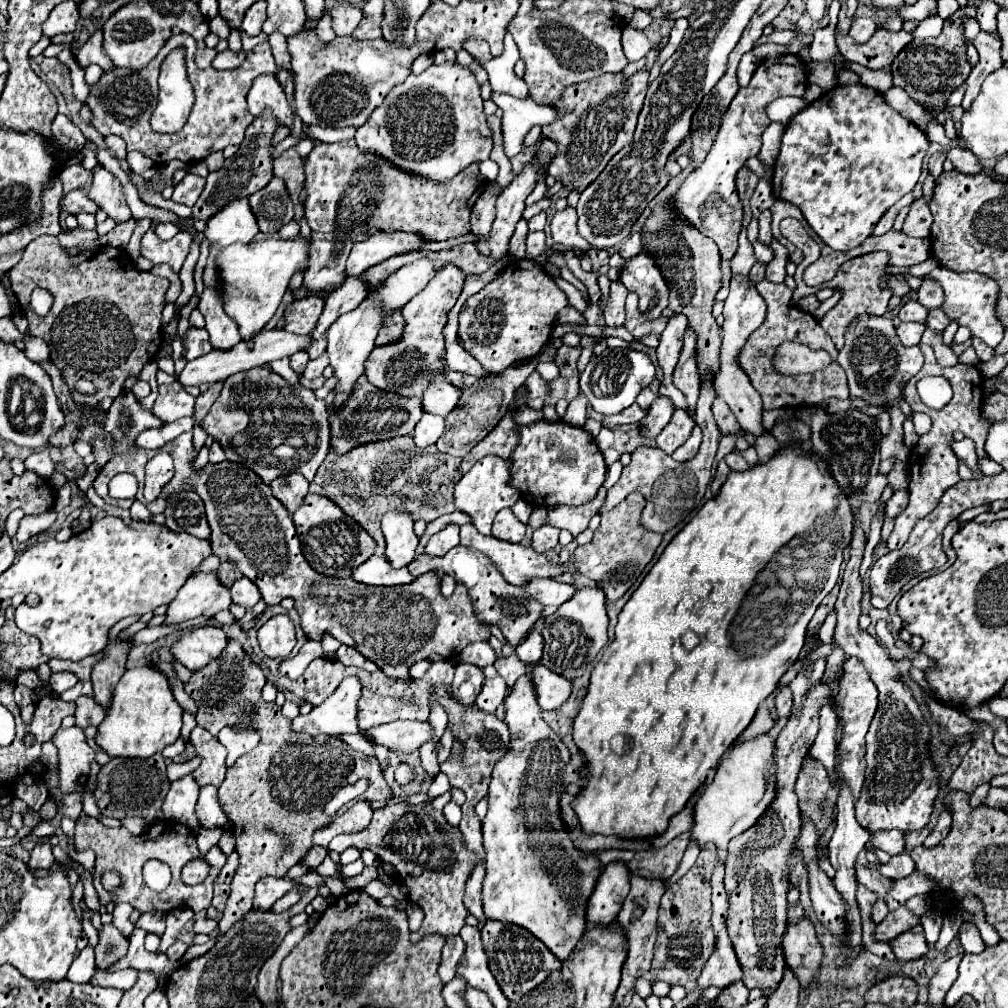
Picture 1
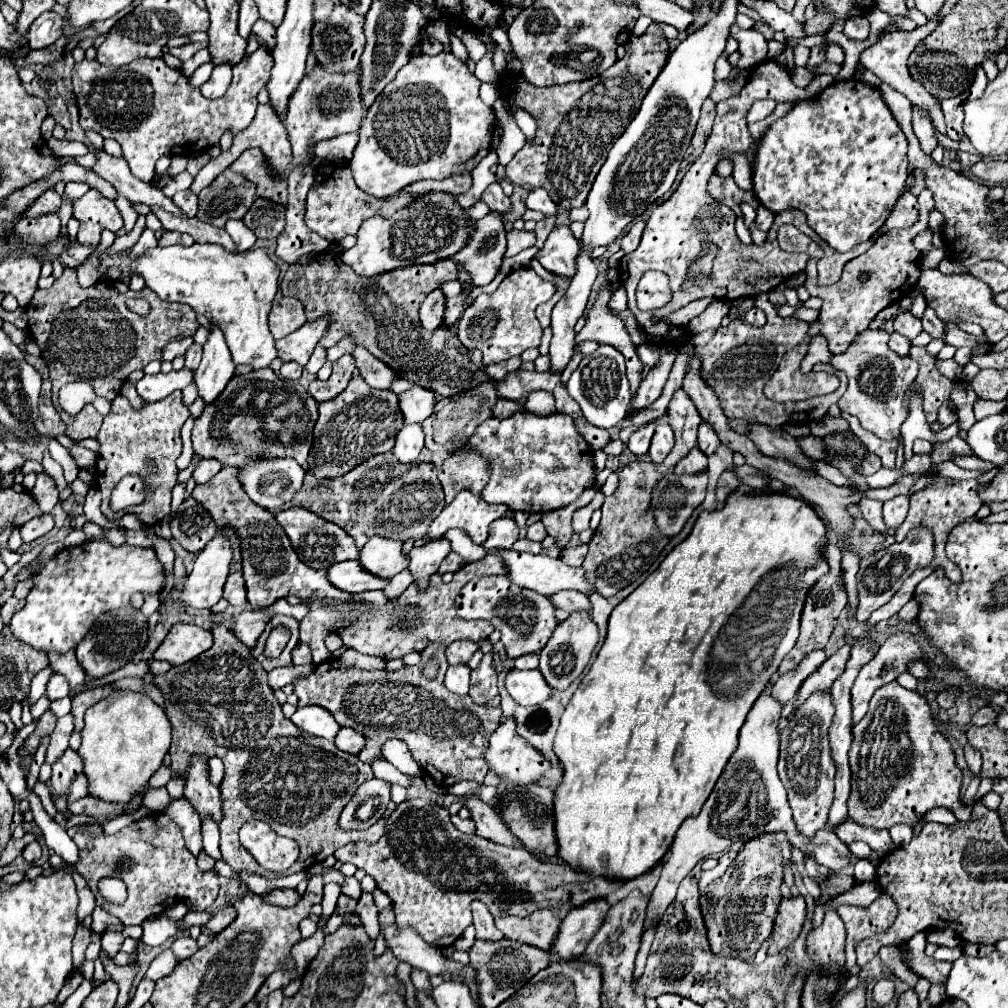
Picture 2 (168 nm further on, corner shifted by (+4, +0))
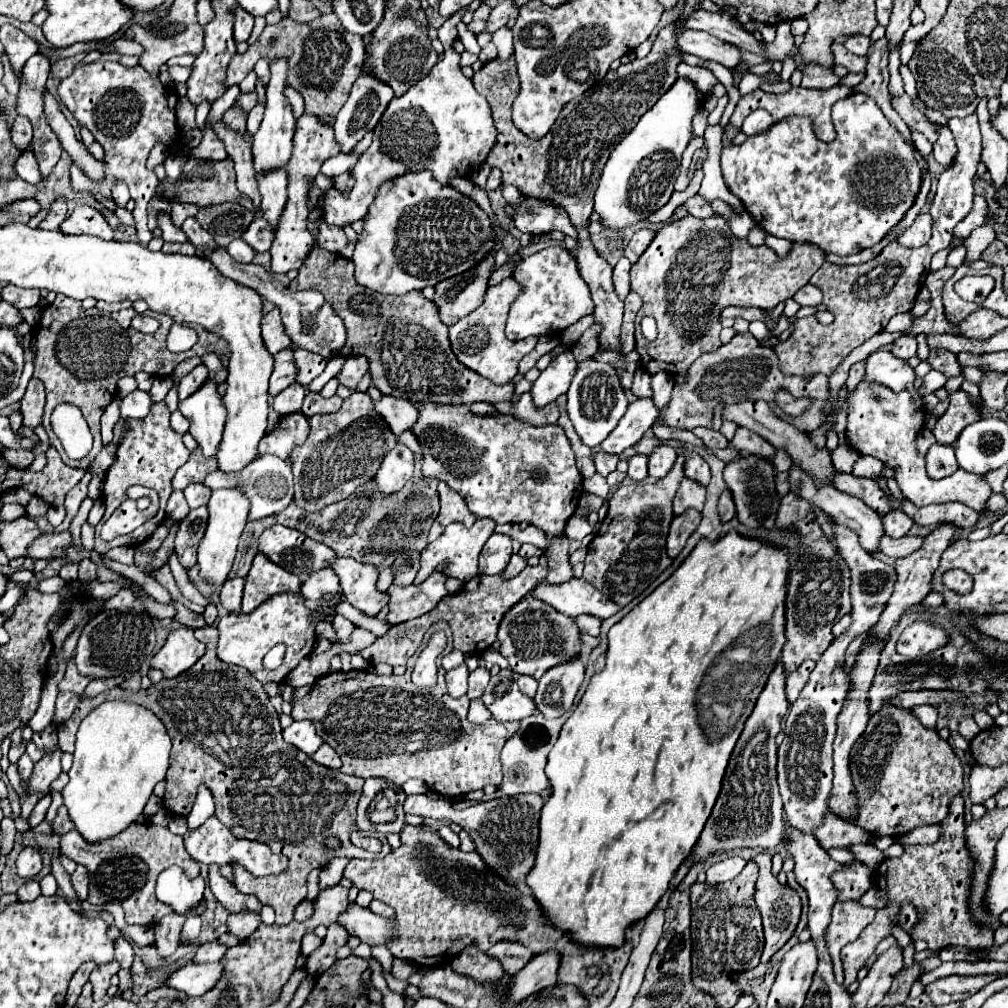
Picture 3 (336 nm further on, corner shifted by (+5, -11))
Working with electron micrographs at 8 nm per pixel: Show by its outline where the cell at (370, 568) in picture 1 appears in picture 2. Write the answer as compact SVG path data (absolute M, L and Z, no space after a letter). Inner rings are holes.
M357 560L337 562L331 568L327 568L327 580L335 588L351 594L365 592L365 590L381 590L387 584L387 580L375 580L375 576L367 576L367 572L359 568Z

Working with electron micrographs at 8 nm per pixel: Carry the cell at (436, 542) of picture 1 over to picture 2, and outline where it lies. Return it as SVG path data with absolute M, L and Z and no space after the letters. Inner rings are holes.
M447 538L435 540L435 542L419 546L419 548L413 548L409 552L407 570L413 574L413 584L419 588L419 592L427 590L429 578L439 570L441 562L445 560L445 556L449 552L451 552L451 546L449 546Z

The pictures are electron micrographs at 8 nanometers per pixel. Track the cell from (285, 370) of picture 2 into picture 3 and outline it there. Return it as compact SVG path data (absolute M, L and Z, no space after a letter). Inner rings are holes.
M292 383L284 391L280 391L274 397L274 409L278 415L288 415L294 411L300 411L304 399L304 387L300 383Z

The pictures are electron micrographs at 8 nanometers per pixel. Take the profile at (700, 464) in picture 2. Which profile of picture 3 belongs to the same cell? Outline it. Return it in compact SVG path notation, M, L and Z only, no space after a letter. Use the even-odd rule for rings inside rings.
M684 477L674 497L674 515L680 515L690 507L702 511L704 495L706 495L706 487L702 487L700 483L694 483L694 479Z

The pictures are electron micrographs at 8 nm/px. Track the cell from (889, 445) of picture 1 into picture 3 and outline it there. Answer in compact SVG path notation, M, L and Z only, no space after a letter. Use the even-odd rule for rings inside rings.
M860 381L858 387L846 399L846 435L850 445L862 453L880 459L886 467L896 469L896 481L904 497L908 497L914 505L930 505L930 503L946 503L946 501L960 501L980 513L986 513L984 503L990 497L992 489L984 481L982 475L974 475L968 471L958 469L954 475L944 479L930 479L924 469L924 457L920 457L914 449L914 439L924 425L924 409L912 401L910 391L894 393L880 383L866 383Z

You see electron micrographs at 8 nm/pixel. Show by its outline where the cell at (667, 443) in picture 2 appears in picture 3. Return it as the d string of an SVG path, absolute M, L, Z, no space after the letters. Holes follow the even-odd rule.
M668 445L656 447L654 455L650 455L650 461L648 461L648 473L656 479L662 479L670 471L674 459L676 459L674 447L668 447Z

